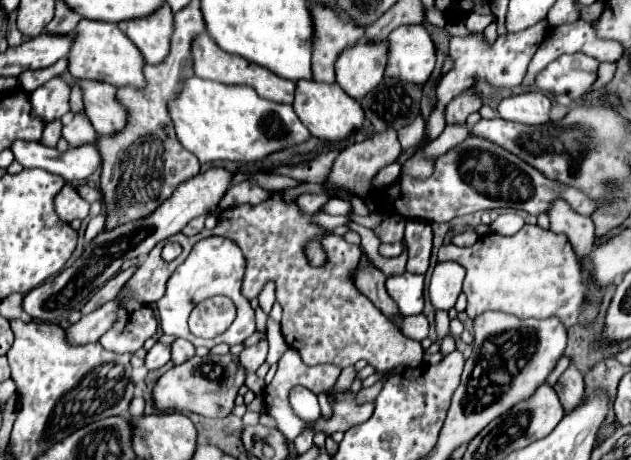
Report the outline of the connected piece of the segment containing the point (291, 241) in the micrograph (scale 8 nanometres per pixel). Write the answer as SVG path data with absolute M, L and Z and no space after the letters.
M282 191L272 195L268 201L260 205L238 205L224 211L218 217L218 225L212 231L202 231L194 237L186 237L184 233L176 233L168 241L182 245L182 255L172 263L162 261L160 251L164 243L156 245L140 263L138 271L126 283L126 289L136 295L136 299L144 303L156 303L166 289L168 277L176 271L176 267L186 259L190 249L204 237L220 235L234 241L246 259L246 273L242 279L242 295L252 299L260 293L266 281L276 283L276 301L282 305L282 335L292 349L296 349L306 365L332 363L338 367L354 365L360 359L366 359L376 371L386 371L398 365L414 367L422 365L424 349L418 341L406 339L400 329L392 321L388 321L350 281L352 271L356 269L362 251L358 245L344 241L344 237L324 235L322 247L328 255L326 265L312 267L306 261L304 245L324 231L312 225L312 215L302 215L296 203L284 203Z

